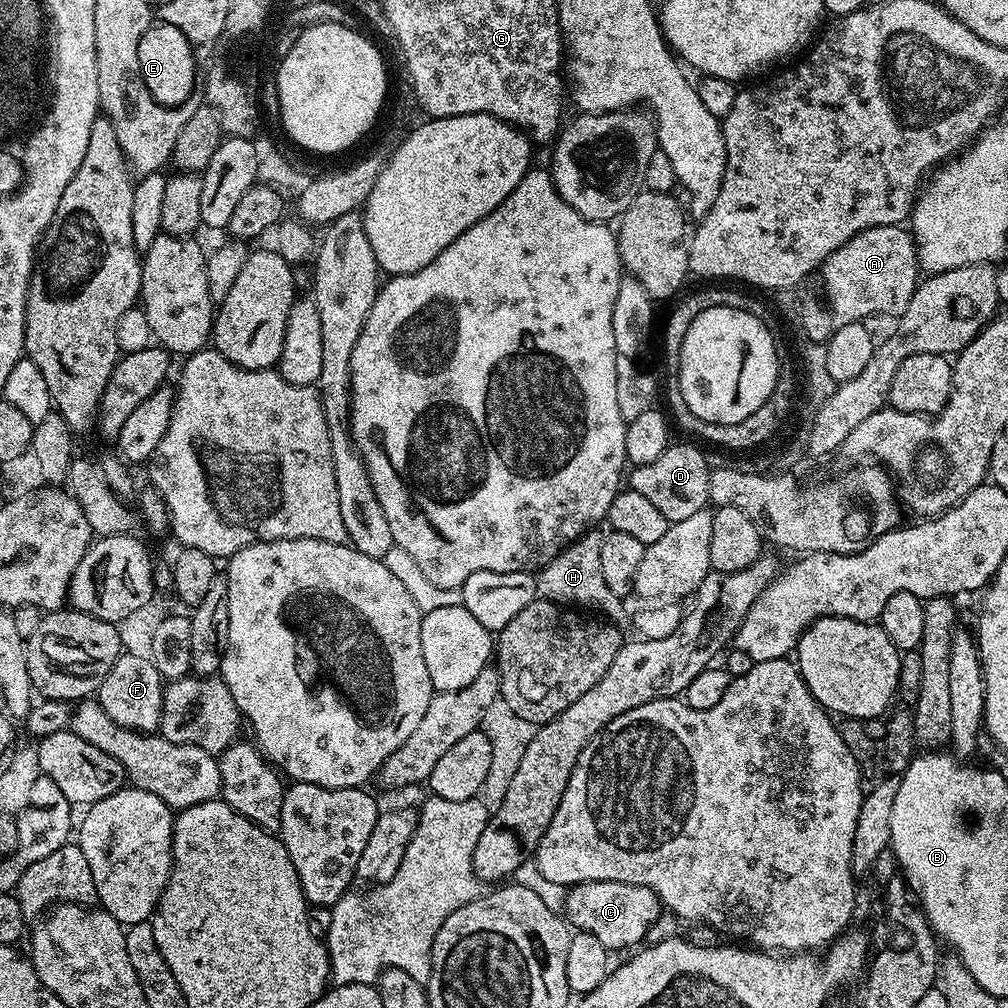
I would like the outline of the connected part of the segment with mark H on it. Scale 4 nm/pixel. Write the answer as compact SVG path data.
M587 529L574 543L561 549L555 558L544 568L537 571L536 593L539 599L554 601L561 606L583 608L582 606L598 606L604 609L603 615L617 628L627 629L632 622L627 601L610 590L603 581L602 542L605 535L599 529Z

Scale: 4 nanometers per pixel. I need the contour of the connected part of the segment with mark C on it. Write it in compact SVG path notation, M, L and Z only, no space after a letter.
M582 882L571 885L564 897L563 915L573 929L594 934L602 946L610 950L632 950L652 928L652 923L662 913L660 899L646 886L634 886L626 882Z

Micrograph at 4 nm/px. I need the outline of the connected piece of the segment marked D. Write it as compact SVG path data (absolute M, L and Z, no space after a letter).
M669 443L668 448L662 450L662 454L658 454L658 458L654 458L654 462L635 465L635 467L631 469L631 472L631 491L643 494L669 522L681 520L682 518L690 518L690 514L698 514L698 510L709 507L710 463L708 464L707 458L692 444Z

